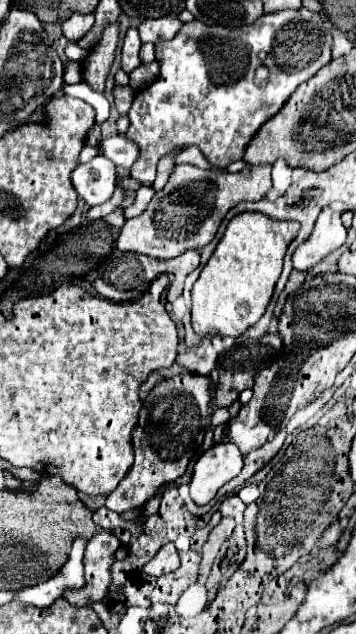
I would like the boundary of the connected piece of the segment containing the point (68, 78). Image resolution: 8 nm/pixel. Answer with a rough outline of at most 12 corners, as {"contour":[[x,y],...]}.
{"contour":[[70,61],[63,79],[67,84],[82,82],[81,65]]}

